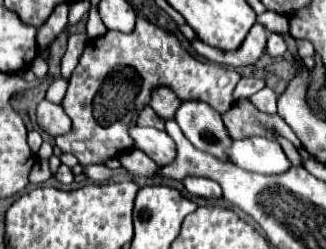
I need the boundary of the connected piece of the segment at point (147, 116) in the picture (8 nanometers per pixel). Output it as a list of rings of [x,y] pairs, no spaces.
[[[145,106],[145,110],[141,110],[139,118],[137,118],[139,126],[151,126],[157,130],[165,130],[165,120],[157,116],[155,110],[151,110],[151,106]]]

